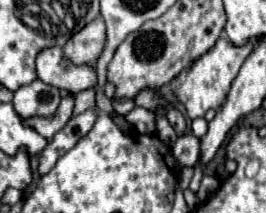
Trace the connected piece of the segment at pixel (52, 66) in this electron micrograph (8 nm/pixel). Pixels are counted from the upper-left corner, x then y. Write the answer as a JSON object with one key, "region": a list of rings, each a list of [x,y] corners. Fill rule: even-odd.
{"region":[[[46,47],[36,57],[38,79],[58,89],[80,93],[88,87],[96,87],[96,71],[88,65],[76,67],[64,59],[60,47]]]}

